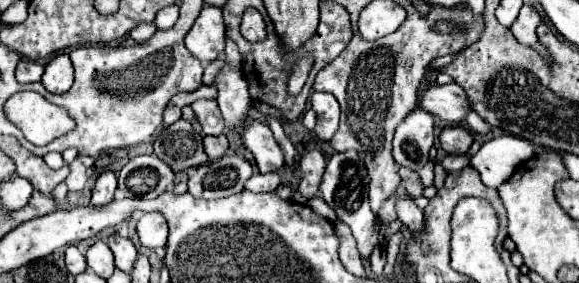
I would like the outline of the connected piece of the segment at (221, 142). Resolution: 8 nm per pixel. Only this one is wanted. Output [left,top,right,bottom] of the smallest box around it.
[203,133,229,161]

